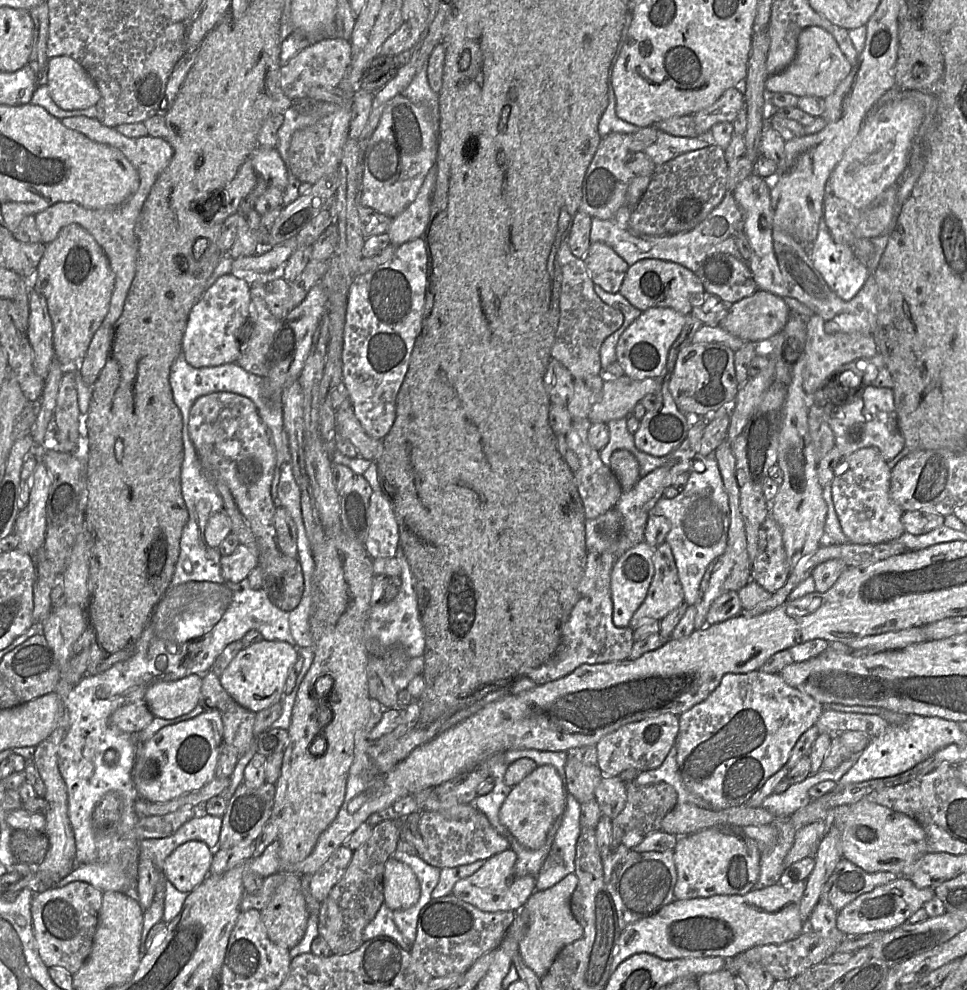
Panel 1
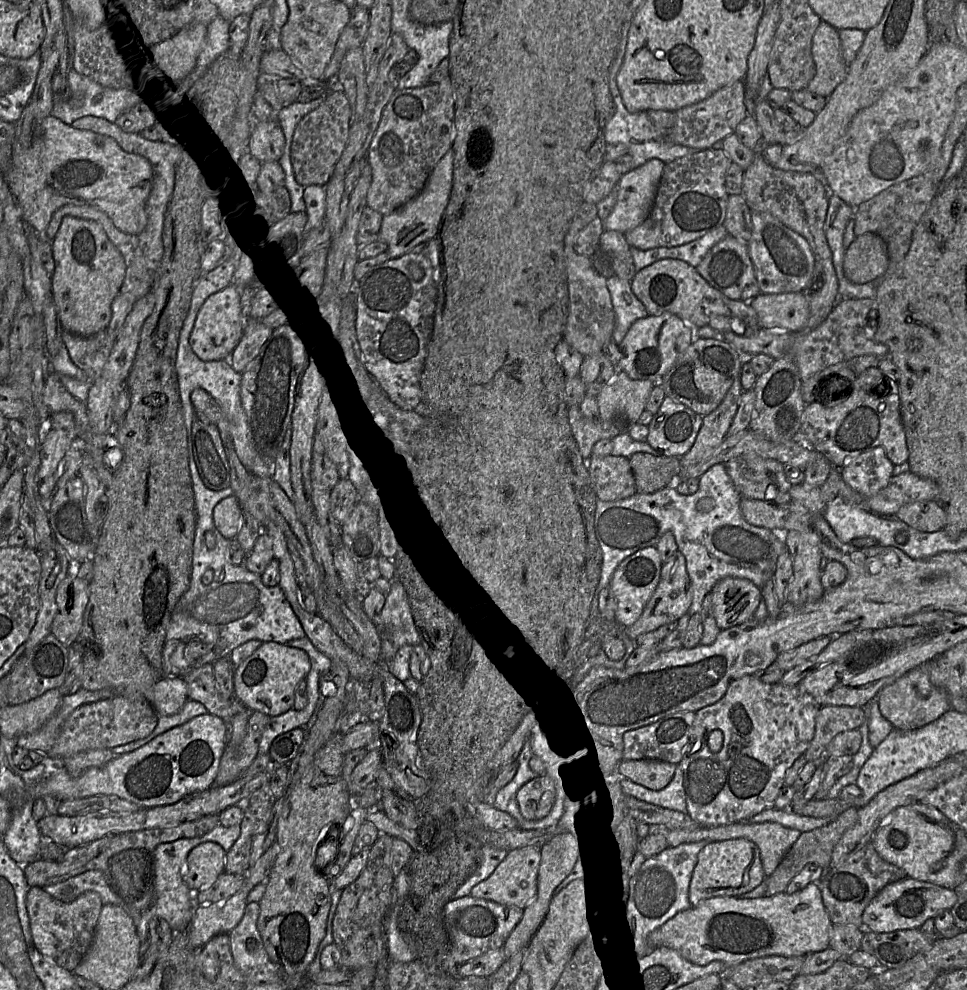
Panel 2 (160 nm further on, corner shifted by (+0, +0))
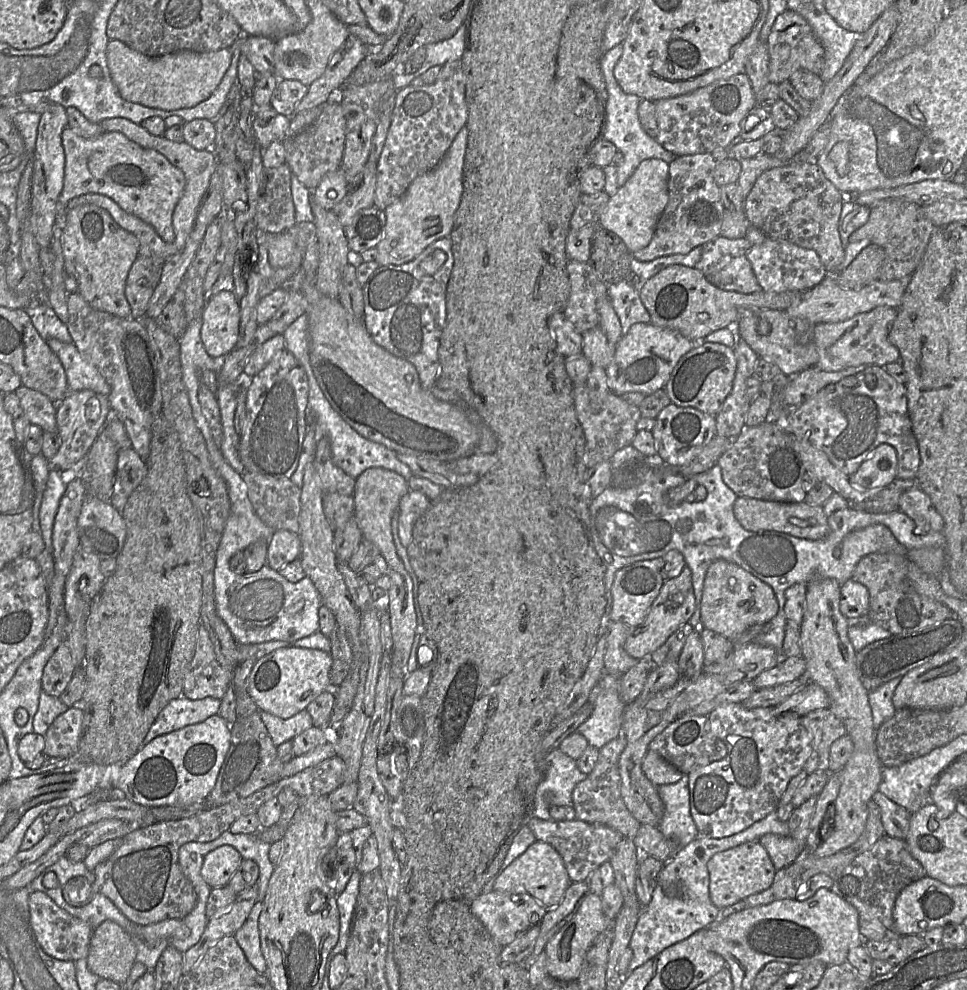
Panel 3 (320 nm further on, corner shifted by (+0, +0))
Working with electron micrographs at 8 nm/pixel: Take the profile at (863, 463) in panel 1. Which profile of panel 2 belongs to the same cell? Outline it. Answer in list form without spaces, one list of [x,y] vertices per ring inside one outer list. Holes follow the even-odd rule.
[[[875,447],[849,460],[839,470],[850,488],[864,497],[871,497],[889,484],[893,469],[884,449]]]

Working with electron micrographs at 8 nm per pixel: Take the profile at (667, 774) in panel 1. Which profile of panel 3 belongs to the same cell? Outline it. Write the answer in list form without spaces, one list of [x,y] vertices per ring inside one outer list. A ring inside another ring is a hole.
[[[687,776],[676,783],[658,786],[658,794],[664,804],[658,827],[669,841],[677,845],[677,851],[700,835],[690,813]]]

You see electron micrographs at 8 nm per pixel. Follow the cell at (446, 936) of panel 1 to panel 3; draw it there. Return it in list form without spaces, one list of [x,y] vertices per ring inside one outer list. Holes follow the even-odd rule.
[[[492,890],[478,896],[470,905],[471,912],[481,921],[493,939],[502,947],[514,941],[533,926],[539,926],[548,909],[527,893]]]

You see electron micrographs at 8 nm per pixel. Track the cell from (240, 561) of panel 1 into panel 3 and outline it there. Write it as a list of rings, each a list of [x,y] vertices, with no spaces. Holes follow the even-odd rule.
[[[277,530],[267,546],[267,565],[280,570],[284,565],[299,559],[301,554],[300,535],[289,530]]]

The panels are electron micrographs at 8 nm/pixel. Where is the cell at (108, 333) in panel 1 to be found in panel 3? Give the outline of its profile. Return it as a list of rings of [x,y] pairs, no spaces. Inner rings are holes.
[[[140,256],[131,266],[125,284],[125,297],[131,307],[130,318],[143,319],[149,301],[157,287],[164,259]]]

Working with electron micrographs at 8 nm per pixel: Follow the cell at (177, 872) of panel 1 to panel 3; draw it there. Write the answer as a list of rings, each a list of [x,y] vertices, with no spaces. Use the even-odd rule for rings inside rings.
[[[220,846],[205,855],[201,876],[211,888],[226,886],[242,860],[240,853],[232,846]]]

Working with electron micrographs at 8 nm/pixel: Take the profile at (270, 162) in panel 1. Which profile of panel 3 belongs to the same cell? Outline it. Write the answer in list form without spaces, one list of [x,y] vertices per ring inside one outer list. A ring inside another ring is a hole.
[[[272,106],[255,108],[253,132],[255,143],[262,149],[273,141],[283,142],[288,137],[290,117],[279,114]]]

